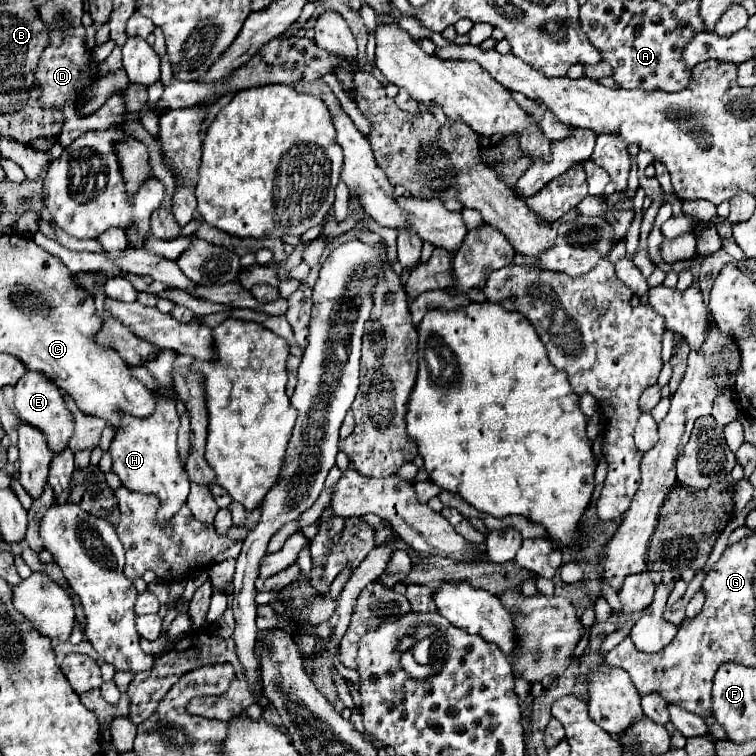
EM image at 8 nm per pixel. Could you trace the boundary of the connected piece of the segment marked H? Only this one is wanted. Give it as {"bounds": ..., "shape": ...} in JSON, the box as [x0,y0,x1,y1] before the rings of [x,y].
{"bounds":[111,395,189,525],"shape":[[[157,395],[157,409],[147,419],[137,419],[131,415],[123,417],[123,425],[115,429],[115,439],[111,443],[113,471],[119,475],[121,483],[133,491],[155,495],[161,503],[157,511],[157,525],[169,523],[189,495],[189,475],[179,457],[177,449],[177,431],[179,431],[179,415],[175,409],[175,399]]]}

